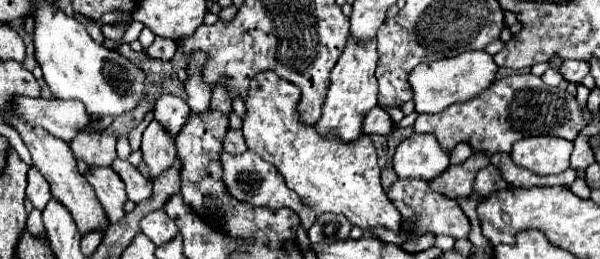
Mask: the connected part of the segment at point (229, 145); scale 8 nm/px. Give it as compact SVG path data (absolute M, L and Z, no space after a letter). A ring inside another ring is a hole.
M229 129L229 131L225 133L223 149L225 149L227 153L231 153L231 155L239 155L239 153L243 153L243 151L247 149L247 145L245 145L243 135L241 135L239 129Z

